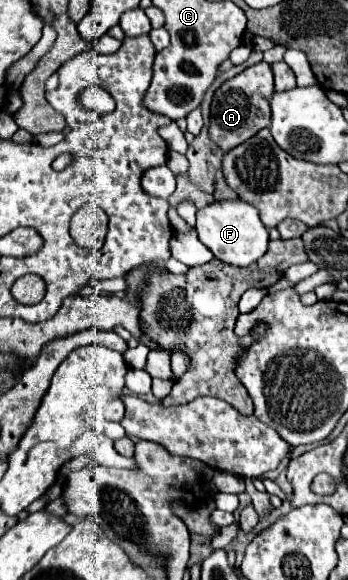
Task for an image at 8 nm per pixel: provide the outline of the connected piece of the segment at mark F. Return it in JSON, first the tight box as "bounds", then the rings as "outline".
{"bounds":[196,200,268,266],"outline":[[[216,200],[210,206],[198,210],[196,230],[200,242],[214,254],[214,258],[230,264],[230,266],[250,266],[258,258],[266,254],[268,248],[268,230],[260,222],[258,210],[248,202],[236,200]]]}

